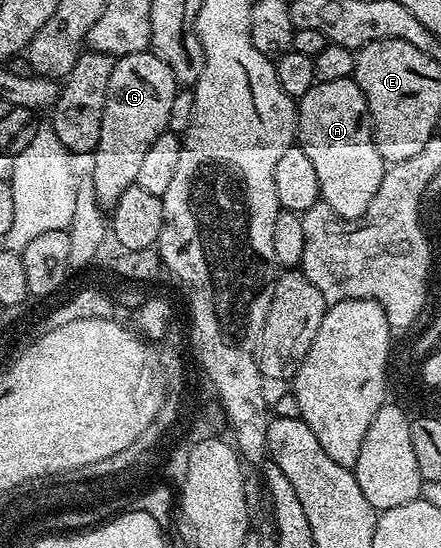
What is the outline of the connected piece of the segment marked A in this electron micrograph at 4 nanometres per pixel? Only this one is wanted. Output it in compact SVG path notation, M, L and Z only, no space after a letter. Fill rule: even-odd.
M351 77L333 80L330 83L316 82L298 99L296 108L295 141L310 156L310 164L314 164L314 173L318 176L320 202L329 206L339 218L361 218L370 208L370 200L378 192L382 184L382 176L386 169L383 156L372 139L372 123L368 116L368 101L362 88Z

